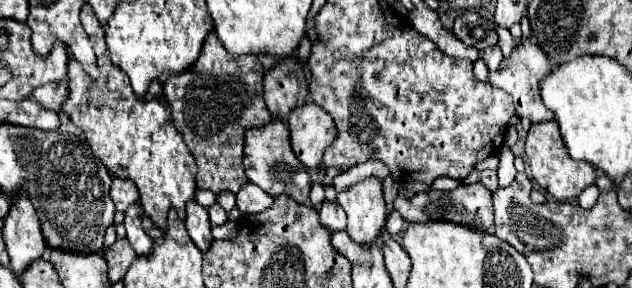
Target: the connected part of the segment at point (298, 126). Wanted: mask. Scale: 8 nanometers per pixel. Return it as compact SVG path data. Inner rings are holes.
M315 103L293 109L287 119L291 131L291 147L299 161L315 171L323 163L323 153L335 141L335 121Z

